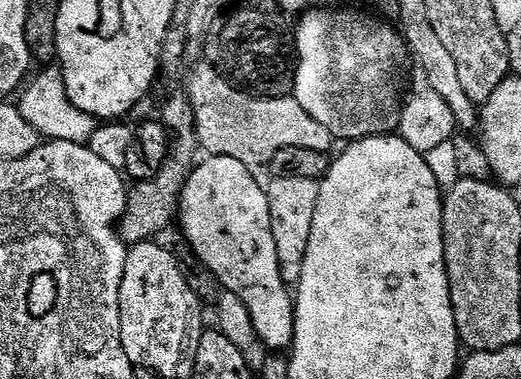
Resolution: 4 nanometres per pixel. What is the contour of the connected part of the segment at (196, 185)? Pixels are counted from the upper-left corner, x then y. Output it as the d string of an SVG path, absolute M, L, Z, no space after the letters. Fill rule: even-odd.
M213 155L197 162L192 168L192 175L186 181L180 197L178 223L184 226L187 246L192 248L205 265L213 271L219 286L224 291L242 297L242 305L250 309L254 329L261 344L272 353L284 353L291 348L296 324L294 295L289 284L285 283L278 265L278 245L274 245L274 233L270 225L270 205L268 192L255 179L253 168L234 161L234 157Z

